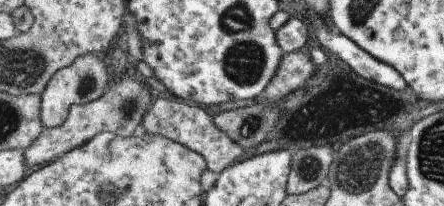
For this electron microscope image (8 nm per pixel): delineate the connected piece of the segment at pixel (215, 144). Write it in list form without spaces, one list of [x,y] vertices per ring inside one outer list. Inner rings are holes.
[[[156,93],[155,99],[148,112],[142,116],[140,131],[168,138],[196,152],[204,160],[206,168],[213,173],[220,173],[226,166],[239,161],[240,156],[245,153],[246,150],[237,146],[214,126],[212,115],[204,112],[202,108],[190,106],[181,99],[163,94]]]

